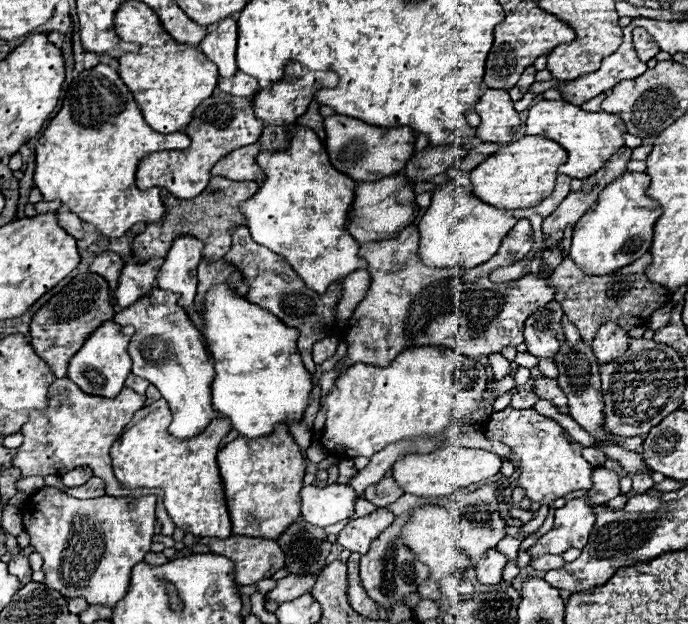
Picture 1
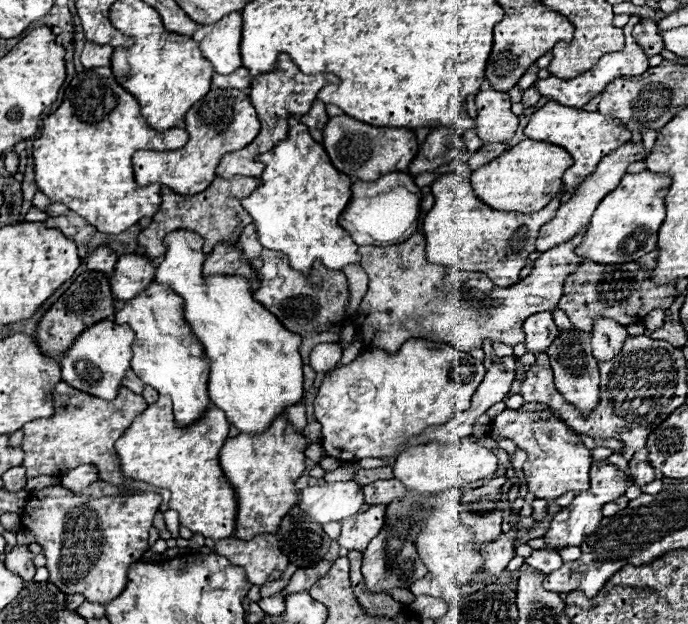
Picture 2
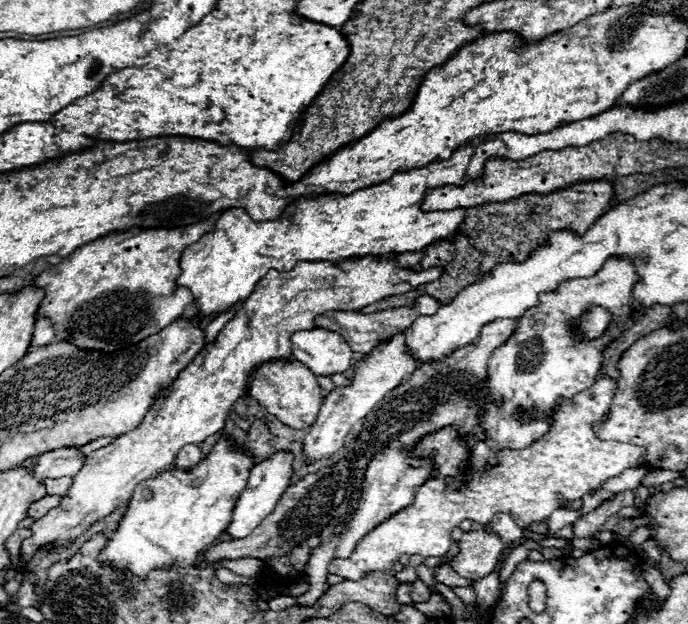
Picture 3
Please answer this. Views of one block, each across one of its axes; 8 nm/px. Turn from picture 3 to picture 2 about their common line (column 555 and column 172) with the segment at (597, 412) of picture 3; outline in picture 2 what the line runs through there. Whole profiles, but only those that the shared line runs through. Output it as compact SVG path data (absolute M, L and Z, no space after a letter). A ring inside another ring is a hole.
M160 396L158 402L154 402L152 406L148 406L142 414L138 414L134 418L134 422L130 424L130 428L118 438L116 442L116 454L122 466L122 474L130 480L140 480L158 488L168 488L172 492L168 508L176 510L180 516L180 524L190 528L194 534L202 534L204 538L212 538L212 540L222 540L222 538L230 538L234 534L236 528L236 494L230 486L230 482L226 480L220 462L218 462L218 452L222 448L222 444L228 438L228 430L230 424L226 420L226 416L222 414L222 410L218 408L208 408L206 414L202 416L202 420L198 420L194 426L188 426L186 430L178 428L174 424L174 414L172 414L172 406L170 406L170 398Z

